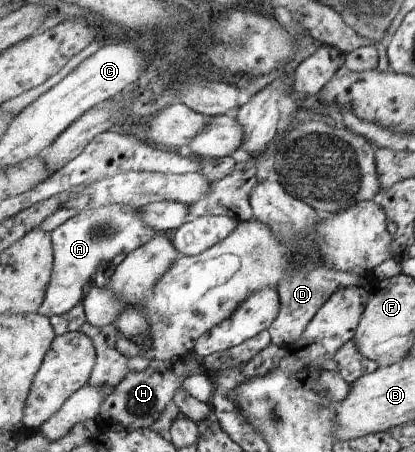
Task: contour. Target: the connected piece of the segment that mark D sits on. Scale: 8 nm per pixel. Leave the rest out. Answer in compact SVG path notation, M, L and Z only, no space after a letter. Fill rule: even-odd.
M316 260L304 265L301 270L296 270L296 273L292 273L288 279L284 279L278 288L281 297L280 313L269 329L273 336L273 344L284 348L291 346L294 341L298 341L318 311L325 306L325 303L336 291L357 285L369 286L370 283L371 281L366 282L360 275L330 269L328 265Z

